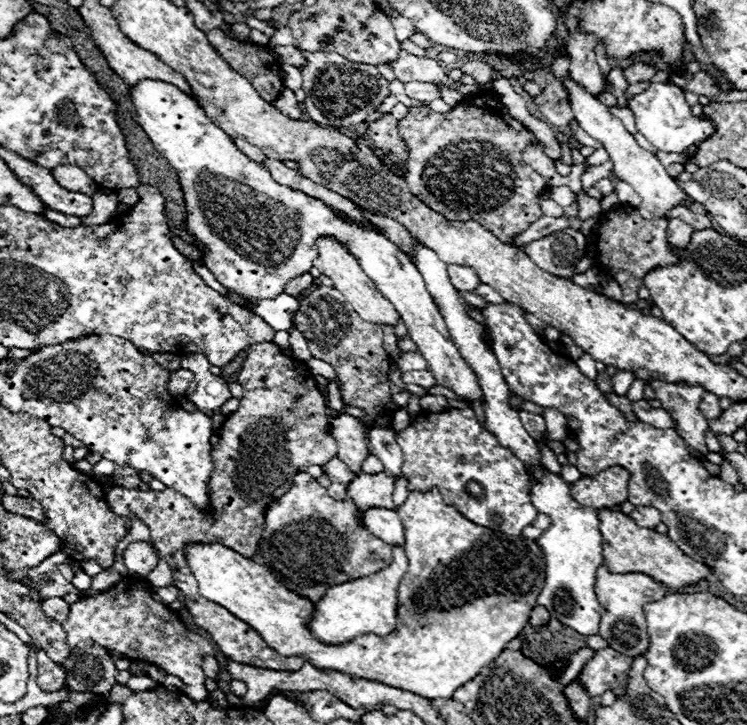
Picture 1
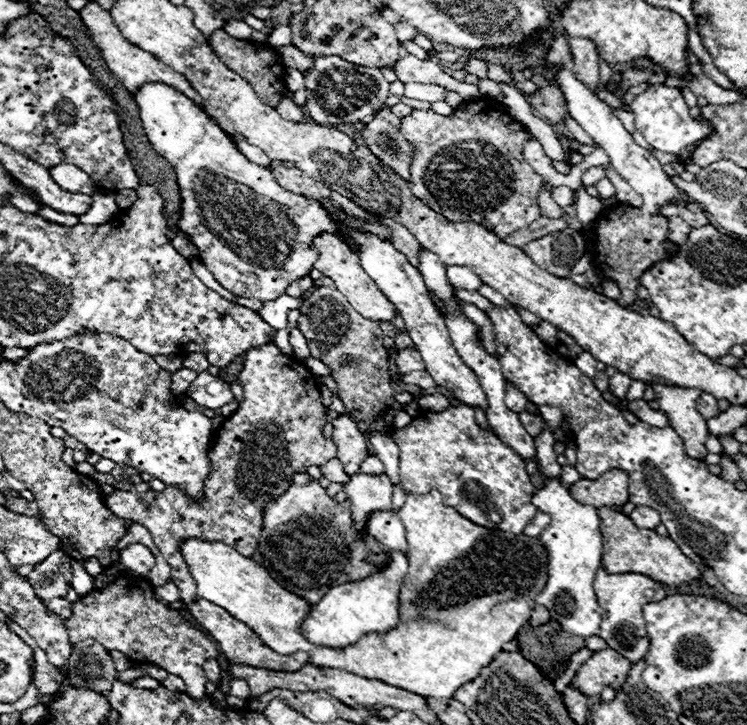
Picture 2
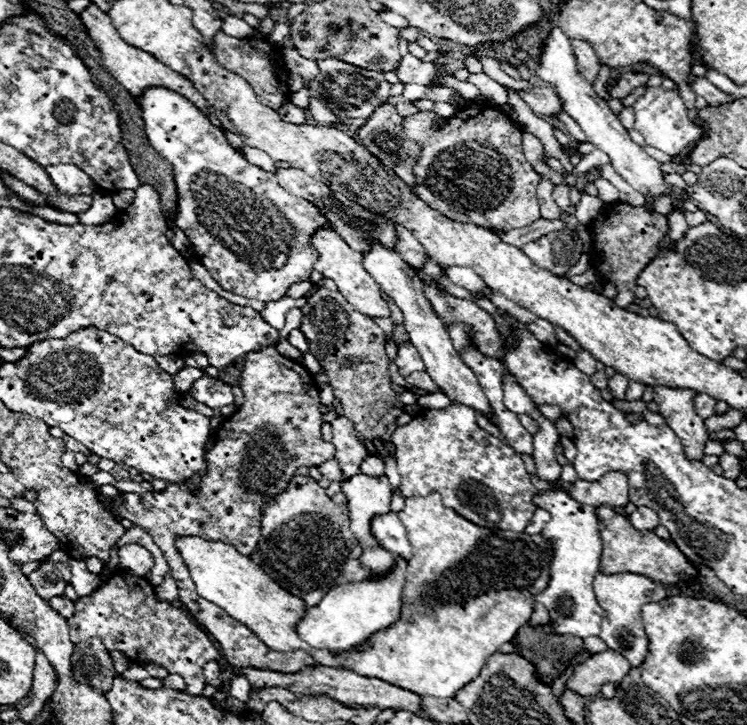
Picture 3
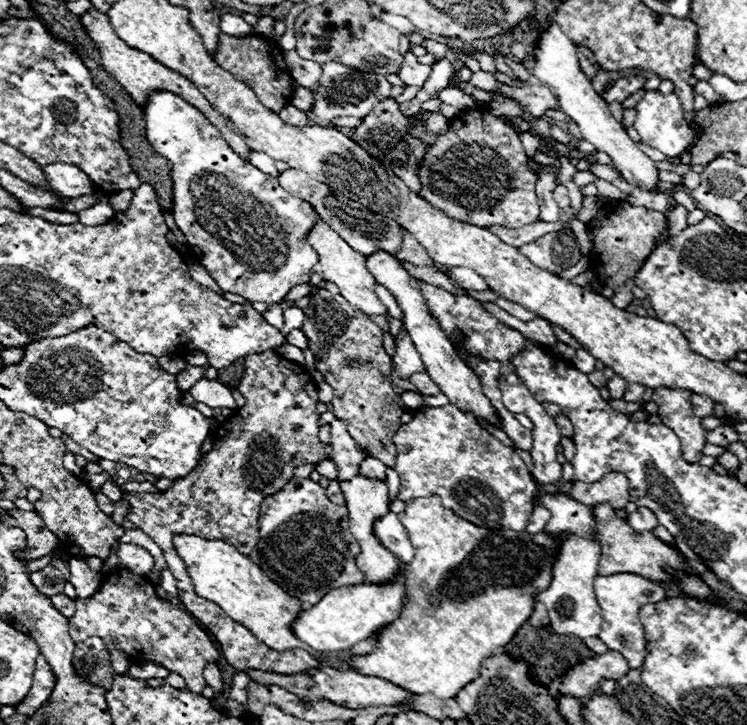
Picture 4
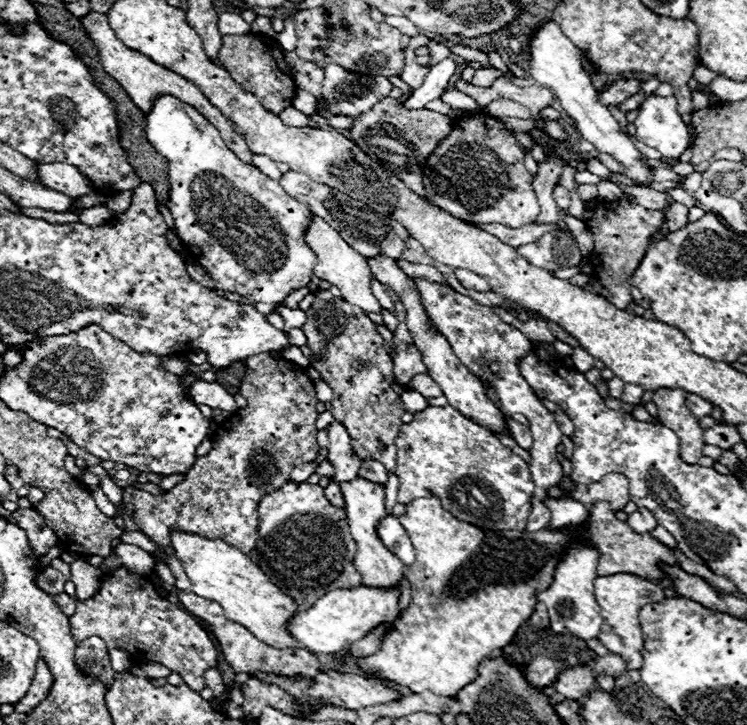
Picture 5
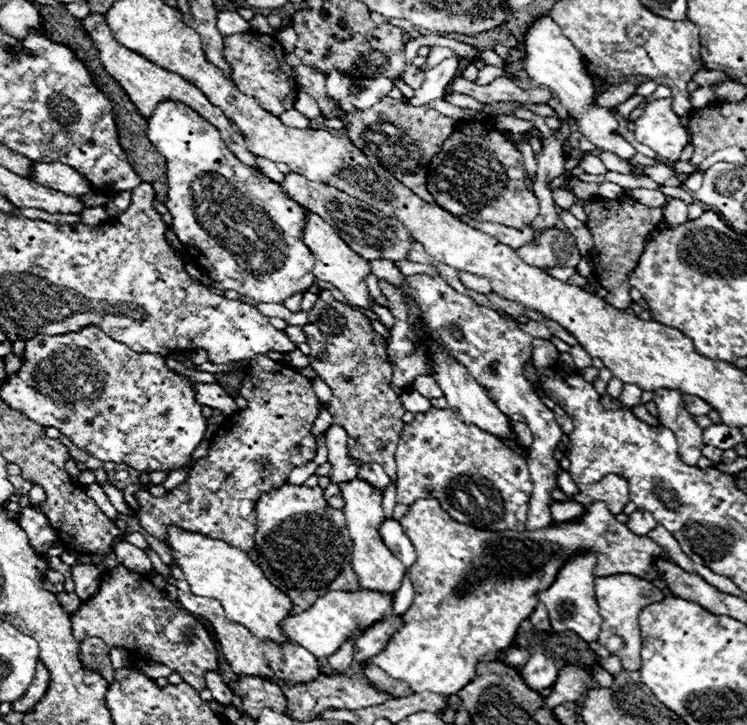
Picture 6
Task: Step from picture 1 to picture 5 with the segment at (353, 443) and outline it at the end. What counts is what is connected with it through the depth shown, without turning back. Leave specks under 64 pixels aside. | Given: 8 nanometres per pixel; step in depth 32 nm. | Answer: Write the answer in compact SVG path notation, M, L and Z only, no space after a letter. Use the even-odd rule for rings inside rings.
M332 422L328 428L328 462L334 466L334 482L348 482L356 478L362 464L362 460L352 452L346 428L338 422Z

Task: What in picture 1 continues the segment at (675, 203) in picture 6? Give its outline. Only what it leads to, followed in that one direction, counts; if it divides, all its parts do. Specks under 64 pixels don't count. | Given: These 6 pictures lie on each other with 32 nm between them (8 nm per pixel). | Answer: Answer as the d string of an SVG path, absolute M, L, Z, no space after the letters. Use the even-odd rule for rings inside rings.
M670 218L668 220L668 230L666 230L666 236L668 236L668 242L676 248L684 248L688 242L690 242L690 234L692 234L692 228L682 222L680 218Z

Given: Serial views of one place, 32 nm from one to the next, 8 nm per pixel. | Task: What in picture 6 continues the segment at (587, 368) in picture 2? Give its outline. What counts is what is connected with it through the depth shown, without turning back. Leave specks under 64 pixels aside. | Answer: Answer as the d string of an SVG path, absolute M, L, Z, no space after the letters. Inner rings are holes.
M580 344L572 346L572 348L570 348L570 354L572 354L572 358L574 358L574 362L576 362L576 366L578 366L578 368L592 366L592 358L586 354L586 350L584 350Z

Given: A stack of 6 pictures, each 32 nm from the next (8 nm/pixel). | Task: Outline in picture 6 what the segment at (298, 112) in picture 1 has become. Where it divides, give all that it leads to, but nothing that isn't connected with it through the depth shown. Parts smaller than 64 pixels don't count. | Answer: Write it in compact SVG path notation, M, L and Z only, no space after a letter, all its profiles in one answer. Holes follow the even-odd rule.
M290 110L290 112L284 112L280 116L280 120L286 124L286 126L292 126L292 128L308 128L308 118L304 114L300 114L298 110Z

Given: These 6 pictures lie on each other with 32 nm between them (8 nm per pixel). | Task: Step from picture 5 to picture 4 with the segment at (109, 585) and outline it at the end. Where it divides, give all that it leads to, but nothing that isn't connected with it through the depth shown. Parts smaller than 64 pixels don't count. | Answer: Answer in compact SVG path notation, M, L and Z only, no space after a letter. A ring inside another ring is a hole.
M126 568L114 570L90 598L76 600L76 612L70 620L70 636L78 644L90 636L104 640L106 648L122 650L132 660L156 662L184 678L190 692L202 692L204 668L220 658L208 634L184 610L158 598L154 584L146 576L136 576Z

